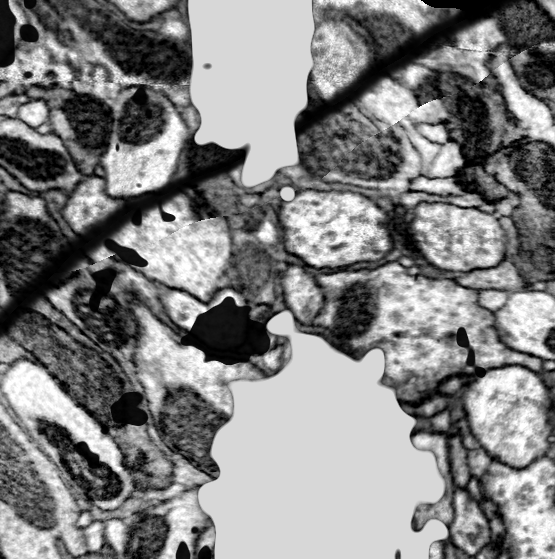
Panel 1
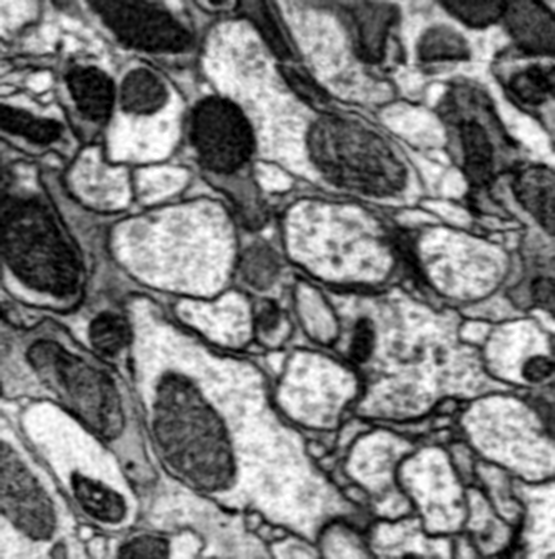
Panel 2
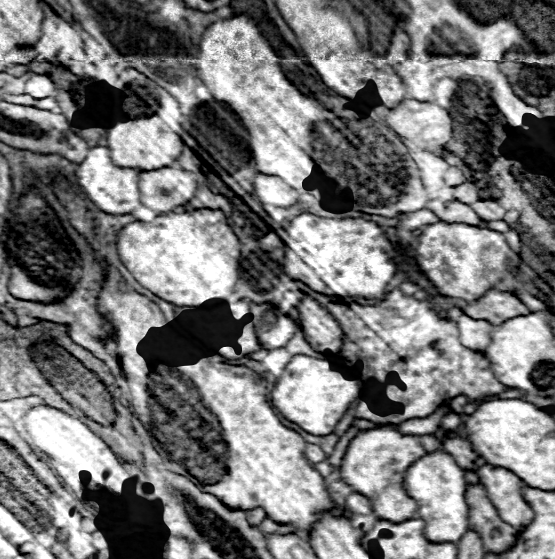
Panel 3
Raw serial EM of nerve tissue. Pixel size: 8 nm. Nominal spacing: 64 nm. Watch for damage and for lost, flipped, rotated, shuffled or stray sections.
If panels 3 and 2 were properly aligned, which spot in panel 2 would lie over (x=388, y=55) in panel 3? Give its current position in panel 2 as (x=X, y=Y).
(x=380, y=61)

